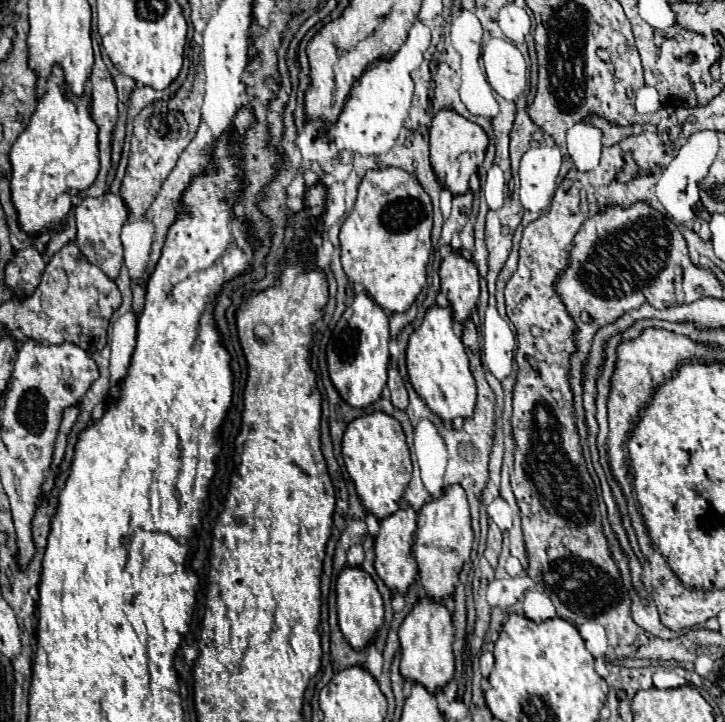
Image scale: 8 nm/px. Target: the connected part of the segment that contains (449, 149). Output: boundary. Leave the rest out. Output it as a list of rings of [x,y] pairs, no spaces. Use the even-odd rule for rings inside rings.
[[[442,109],[436,113],[430,127],[430,163],[438,183],[446,187],[452,195],[464,195],[470,189],[470,177],[482,165],[486,147],[488,137],[480,125],[466,121],[452,109]]]

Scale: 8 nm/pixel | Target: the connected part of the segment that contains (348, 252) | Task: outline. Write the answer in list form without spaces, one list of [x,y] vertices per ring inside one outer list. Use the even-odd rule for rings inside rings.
[[[376,169],[366,171],[360,187],[358,199],[352,213],[346,217],[340,229],[342,247],[342,267],[350,283],[358,283],[370,295],[370,299],[390,313],[404,313],[416,301],[418,293],[426,285],[426,267],[432,251],[430,243],[432,231],[432,201],[420,183],[402,169]]]

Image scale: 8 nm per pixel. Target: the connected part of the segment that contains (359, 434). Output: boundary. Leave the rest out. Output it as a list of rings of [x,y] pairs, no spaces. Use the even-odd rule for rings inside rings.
[[[370,413],[354,419],[342,439],[342,455],[360,503],[378,521],[400,509],[400,499],[412,479],[412,461],[406,437],[396,419],[386,413]]]

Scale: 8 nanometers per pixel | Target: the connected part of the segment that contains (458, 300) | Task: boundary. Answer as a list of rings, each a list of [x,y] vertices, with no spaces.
[[[450,253],[440,265],[440,291],[446,295],[456,323],[466,323],[478,303],[478,271],[476,265],[460,253]]]

